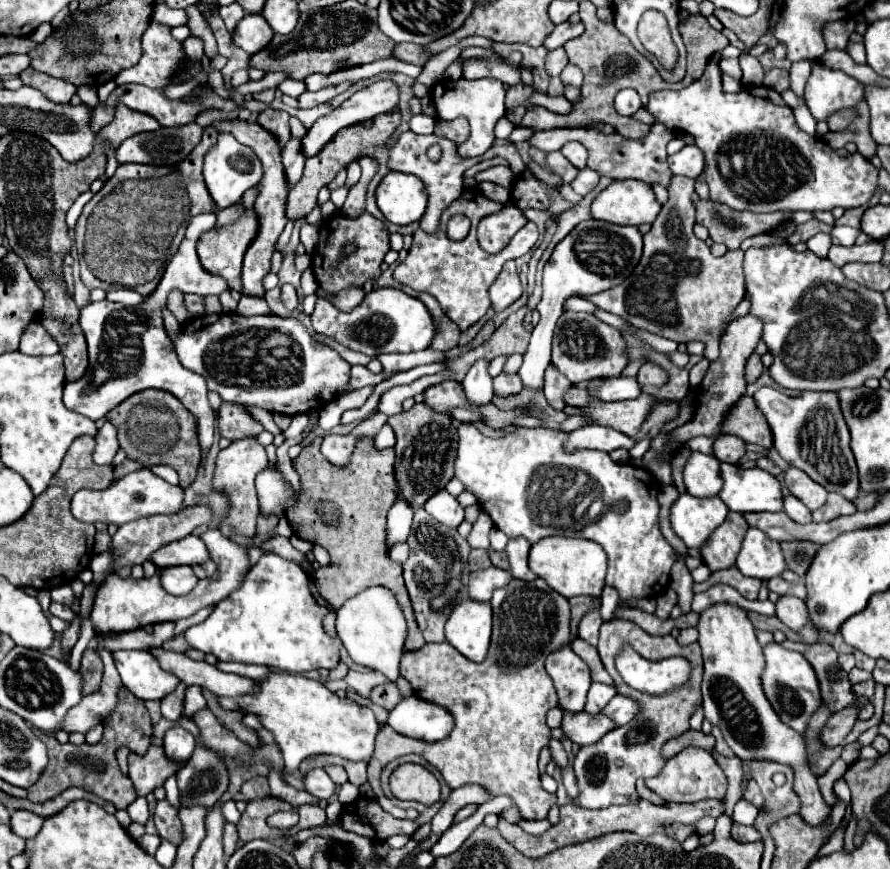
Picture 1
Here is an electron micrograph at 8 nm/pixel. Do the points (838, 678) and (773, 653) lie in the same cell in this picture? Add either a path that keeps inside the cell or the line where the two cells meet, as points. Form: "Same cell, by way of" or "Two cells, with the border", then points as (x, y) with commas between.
Two cells, with the border (783, 644), (786, 649), (801, 653), (816, 672), (822, 700), (821, 705)

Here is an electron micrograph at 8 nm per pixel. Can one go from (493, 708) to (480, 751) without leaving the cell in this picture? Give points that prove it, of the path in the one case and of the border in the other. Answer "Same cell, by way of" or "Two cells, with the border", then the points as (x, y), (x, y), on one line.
Same cell, by way of (485, 730)

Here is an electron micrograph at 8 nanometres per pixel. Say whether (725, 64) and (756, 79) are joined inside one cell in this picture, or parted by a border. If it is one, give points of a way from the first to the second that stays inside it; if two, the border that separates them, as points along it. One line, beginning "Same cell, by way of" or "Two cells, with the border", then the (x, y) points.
Two cells, with the border (740, 59), (739, 64), (743, 73), (741, 81)

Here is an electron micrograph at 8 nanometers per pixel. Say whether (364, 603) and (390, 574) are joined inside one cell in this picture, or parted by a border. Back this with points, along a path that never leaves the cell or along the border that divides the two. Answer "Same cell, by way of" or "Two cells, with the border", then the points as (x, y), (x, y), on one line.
Two cells, with the border (336, 611), (346, 602), (346, 599), (351, 599), (354, 595), (360, 594), (360, 591), (368, 587), (382, 586), (394, 594), (405, 618)

